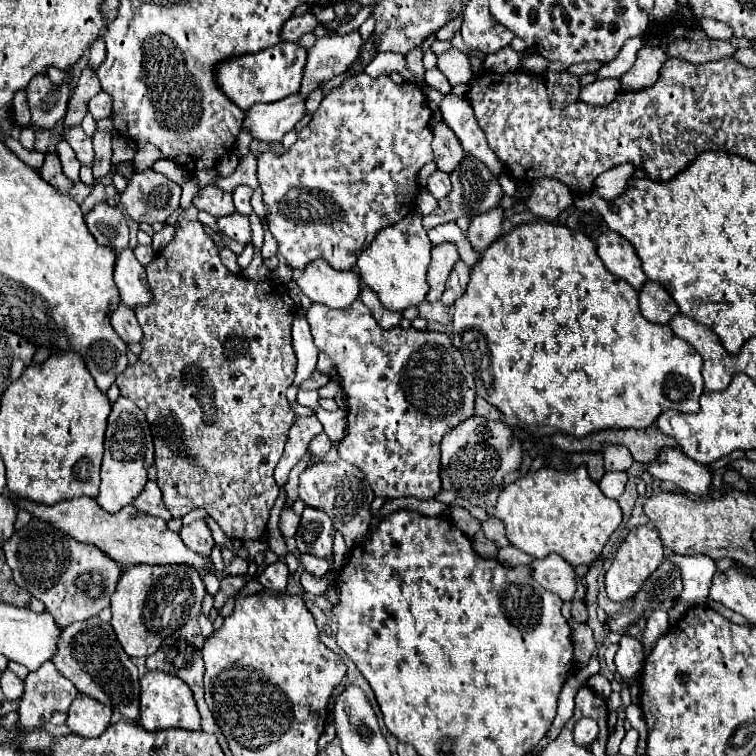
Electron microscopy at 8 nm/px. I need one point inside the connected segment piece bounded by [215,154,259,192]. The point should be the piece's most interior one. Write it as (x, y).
(245, 174)

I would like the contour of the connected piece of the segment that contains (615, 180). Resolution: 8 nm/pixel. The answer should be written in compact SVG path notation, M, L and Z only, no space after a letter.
M621 164L617 168L603 172L595 180L595 192L605 200L619 198L627 190L627 182L631 180L633 172L635 172L635 166L631 166L631 164Z

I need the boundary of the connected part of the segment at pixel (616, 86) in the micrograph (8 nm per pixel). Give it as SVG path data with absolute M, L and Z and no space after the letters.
M603 78L603 80L597 80L589 86L583 86L581 88L581 100L591 104L591 106L603 106L603 104L609 104L611 100L615 100L619 90L621 90L619 80Z

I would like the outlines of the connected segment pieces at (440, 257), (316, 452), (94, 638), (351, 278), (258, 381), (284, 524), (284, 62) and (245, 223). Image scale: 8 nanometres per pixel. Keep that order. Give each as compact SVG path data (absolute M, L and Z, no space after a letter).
M445 242L445 244L431 248L431 264L427 270L427 284L429 284L429 292L425 298L427 302L433 304L433 302L441 300L447 276L457 260L459 260L459 252L457 252L455 244Z
M319 434L319 436L315 436L315 438L309 442L309 448L307 448L307 450L311 452L313 458L323 460L325 454L329 452L329 448L331 448L331 440L327 438L327 434Z
M95 616L83 622L69 624L67 630L63 630L61 634L59 652L53 658L53 664L65 678L75 684L81 694L95 698L107 706L113 706L113 710L121 712L127 718L139 716L139 702L131 702L131 698L139 698L137 668L123 652L109 622L101 622L99 616Z
M323 260L309 262L297 276L297 286L311 302L329 308L347 308L361 292L359 274L353 270L335 270Z
M181 220L177 224L177 232L175 238L161 250L157 252L155 260L145 266L147 270L147 282L151 288L151 302L137 306L135 314L139 320L139 326L143 330L143 340L141 340L141 354L137 364L127 366L115 380L115 384L121 390L121 396L131 398L145 414L149 426L151 426L151 434L153 434L153 442L155 442L155 466L157 466L157 484L163 492L163 502L167 506L167 510L173 514L173 518L183 518L185 514L189 514L193 508L205 508L207 514L221 526L221 530L229 536L229 538L237 538L237 540L259 540L259 534L263 534L271 508L279 496L279 486L273 478L273 470L283 454L285 442L287 442L287 432L289 426L295 420L295 414L289 408L289 402L285 398L285 390L293 384L295 380L295 366L297 366L297 358L295 358L295 350L291 344L291 324L293 318L297 314L297 306L291 300L285 284L279 284L277 280L269 278L269 280L261 280L261 282L253 282L241 274L233 274L229 272L219 258L219 248L213 242L213 238L205 232L203 224L199 222L191 222L191 220Z
M283 510L281 512L281 518L279 518L279 530L285 538L291 538L297 530L297 524L299 524L299 514L295 514L293 510Z
M279 42L255 54L233 56L223 60L215 68L217 88L227 98L231 98L231 102L241 110L247 110L259 102L267 102L267 104L277 102L299 92L299 86L303 80L303 68L307 64L305 60L307 60L307 50L295 42Z
M235 212L235 214L231 214L231 216L223 216L223 218L217 220L217 226L219 226L219 230L221 230L225 236L229 236L229 238L241 242L241 244L247 244L247 242L251 240L249 218L243 216L243 214L237 214L237 212Z

